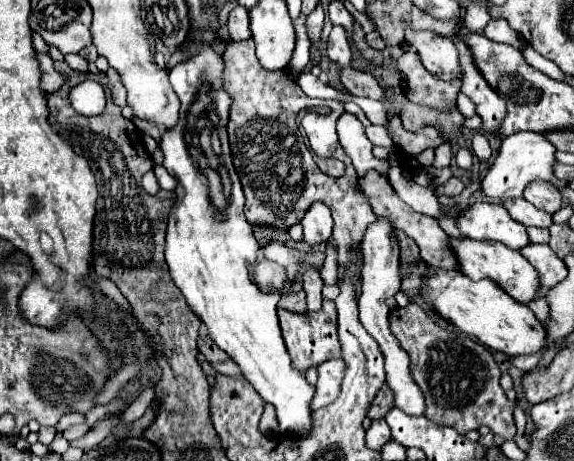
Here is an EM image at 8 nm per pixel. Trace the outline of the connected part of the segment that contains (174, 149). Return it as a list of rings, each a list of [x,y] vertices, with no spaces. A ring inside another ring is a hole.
[[[210,47],[202,49],[200,55],[188,59],[186,63],[176,65],[170,71],[170,83],[182,103],[180,107],[180,121],[174,129],[166,131],[162,135],[162,151],[164,151],[164,167],[166,171],[176,179],[178,187],[176,187],[176,205],[170,211],[170,219],[168,219],[168,231],[166,231],[166,263],[170,267],[170,275],[174,279],[174,283],[178,285],[178,289],[182,291],[182,295],[186,297],[186,303],[190,305],[190,309],[194,311],[194,315],[198,315],[198,319],[208,327],[210,339],[216,343],[216,347],[220,347],[242,371],[242,375],[246,377],[246,381],[250,381],[250,385],[256,389],[256,393],[266,401],[272,403],[276,409],[276,421],[280,425],[280,433],[286,437],[306,437],[312,429],[312,409],[310,409],[310,399],[314,397],[314,387],[306,381],[304,373],[292,367],[290,355],[286,351],[284,339],[280,335],[280,325],[278,325],[278,317],[276,317],[276,305],[280,299],[278,291],[262,291],[260,287],[256,287],[256,283],[250,277],[248,267],[256,263],[256,253],[258,253],[258,241],[254,237],[254,229],[250,227],[250,223],[244,217],[244,193],[242,193],[242,185],[240,179],[234,171],[232,165],[232,157],[230,157],[230,147],[228,147],[228,133],[226,133],[226,123],[228,123],[228,109],[232,99],[222,91],[222,73],[224,73],[224,59],[220,55],[216,55]],[[210,83],[210,97],[214,103],[214,111],[218,113],[220,121],[216,125],[218,135],[220,135],[220,143],[222,149],[222,157],[224,157],[224,165],[228,169],[230,181],[232,181],[232,195],[230,195],[230,205],[216,215],[214,207],[210,203],[210,195],[208,195],[208,179],[198,171],[198,167],[194,165],[186,145],[184,145],[184,117],[190,109],[190,105],[194,103],[194,95],[198,93],[198,89]]]

